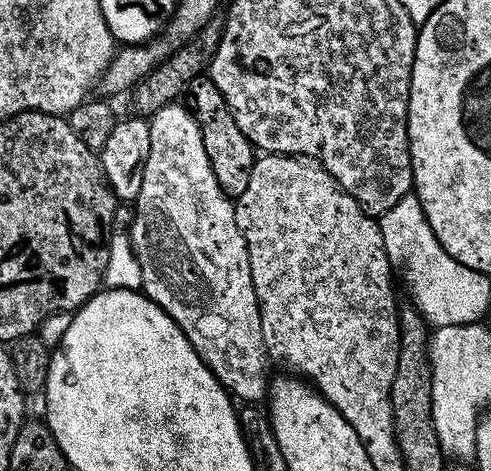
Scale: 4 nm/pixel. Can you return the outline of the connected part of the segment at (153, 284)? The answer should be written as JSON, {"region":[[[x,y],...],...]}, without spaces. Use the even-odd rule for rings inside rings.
{"region":[[[174,103],[163,107],[160,111],[148,118],[151,127],[151,151],[147,155],[147,163],[143,167],[143,187],[139,187],[139,195],[133,205],[135,219],[133,225],[127,231],[129,242],[133,245],[135,259],[139,259],[139,271],[141,272],[141,289],[146,297],[154,301],[178,324],[183,335],[187,337],[194,349],[201,355],[205,365],[217,377],[219,383],[228,390],[234,398],[242,397],[245,403],[261,403],[266,400],[271,389],[269,381],[270,358],[267,356],[265,340],[263,339],[263,327],[261,326],[261,312],[255,295],[255,287],[251,279],[251,263],[247,255],[247,243],[237,226],[235,219],[235,205],[228,195],[219,187],[215,179],[215,171],[211,171],[211,163],[207,159],[207,147],[203,147],[203,135],[184,104]]]}

